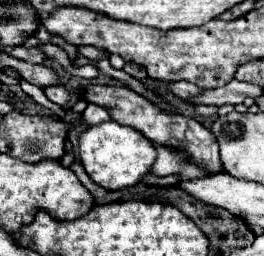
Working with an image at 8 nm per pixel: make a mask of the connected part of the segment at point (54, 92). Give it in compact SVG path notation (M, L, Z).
M48 86L48 88L44 88L44 94L50 102L54 102L58 106L64 106L70 98L70 92L64 86Z

